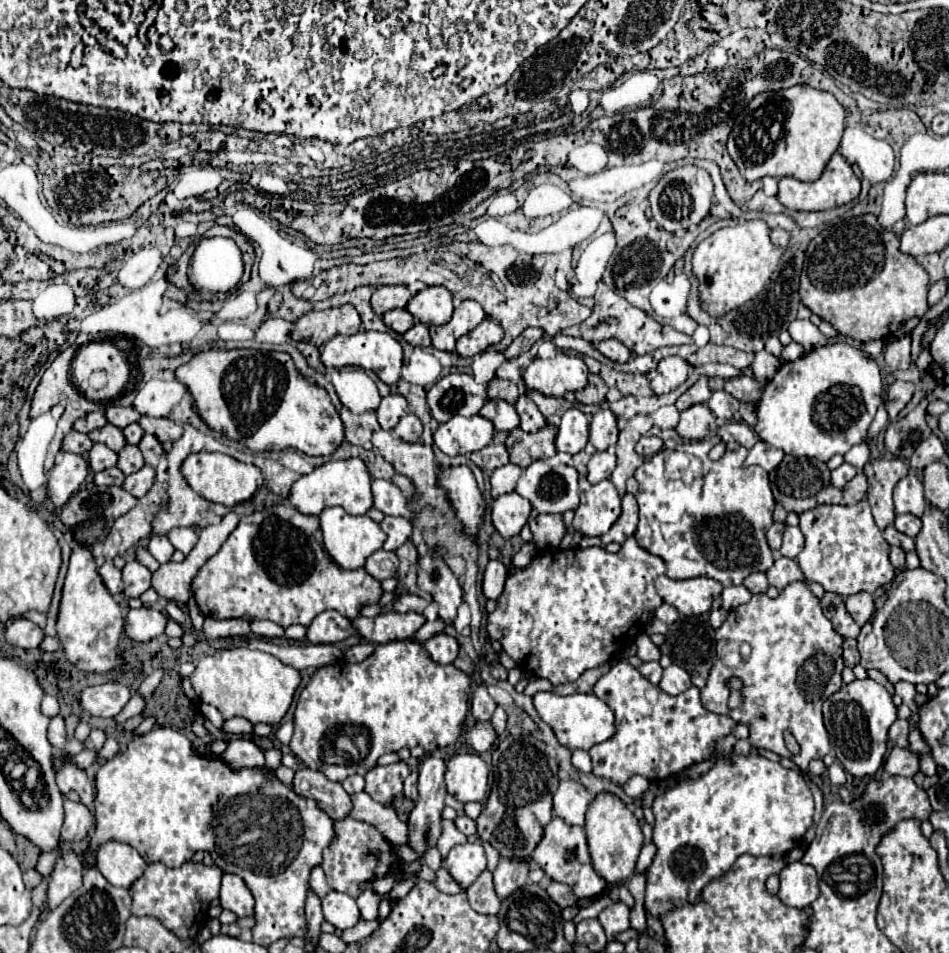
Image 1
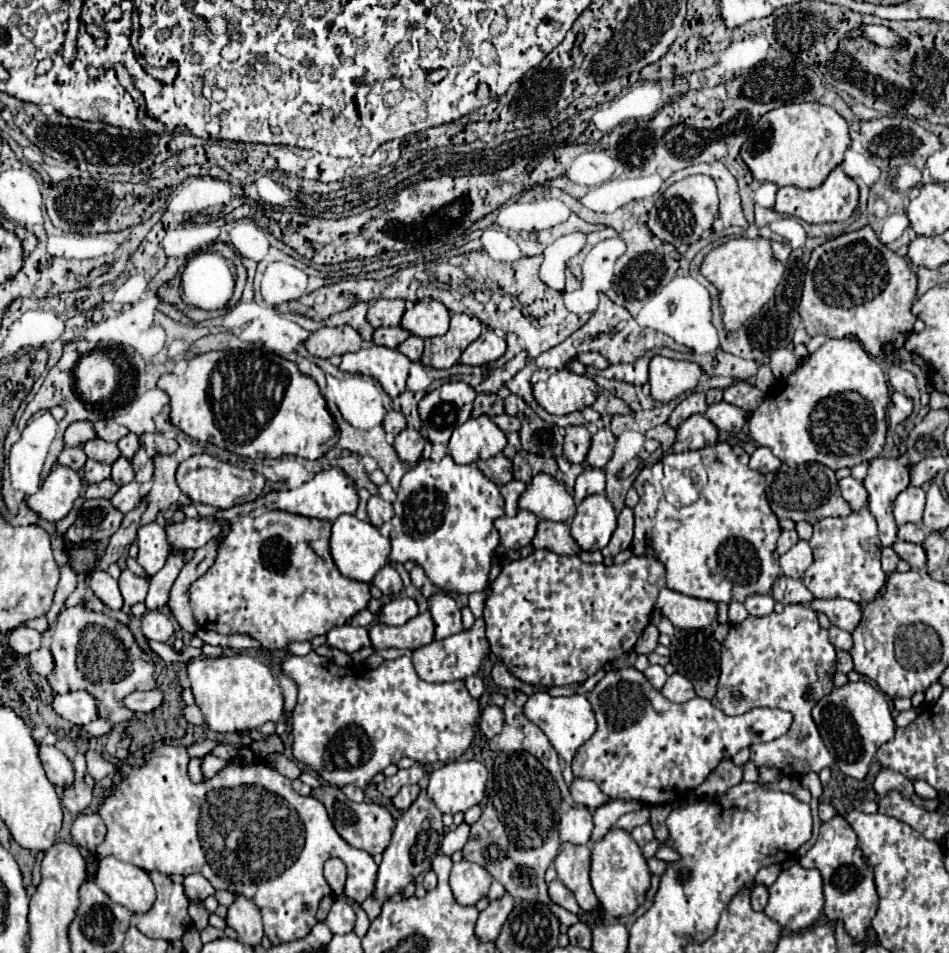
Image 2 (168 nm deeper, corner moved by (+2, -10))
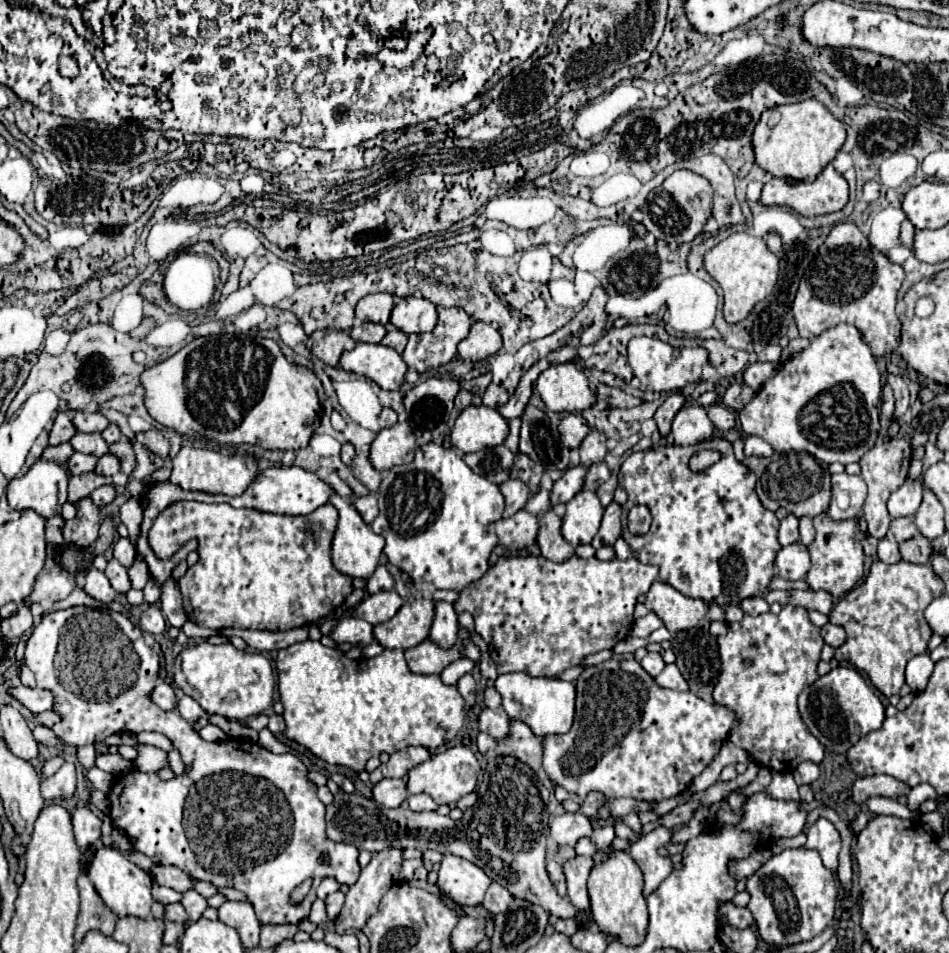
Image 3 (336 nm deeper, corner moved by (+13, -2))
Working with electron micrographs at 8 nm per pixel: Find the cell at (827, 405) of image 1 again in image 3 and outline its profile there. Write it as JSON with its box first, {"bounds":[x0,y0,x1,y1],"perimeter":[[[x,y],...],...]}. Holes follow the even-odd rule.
{"bounds":[738,324,882,462],"perimeter":[[[838,324],[816,336],[806,350],[796,354],[792,360],[784,362],[774,378],[770,378],[758,394],[738,412],[742,430],[764,438],[774,452],[802,452],[806,450],[816,460],[830,462],[858,462],[864,452],[868,452],[878,438],[878,402],[882,394],[880,372],[876,360],[862,340],[860,332],[850,324]]]}

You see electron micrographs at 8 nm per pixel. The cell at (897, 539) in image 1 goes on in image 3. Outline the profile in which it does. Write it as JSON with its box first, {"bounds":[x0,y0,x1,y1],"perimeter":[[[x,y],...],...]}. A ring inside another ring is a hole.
{"bounds":[900,536,932,564],"perimeter":[[[914,536],[912,540],[904,540],[900,542],[900,554],[902,560],[912,562],[912,564],[928,564],[932,548],[930,548],[930,540],[924,536]]]}

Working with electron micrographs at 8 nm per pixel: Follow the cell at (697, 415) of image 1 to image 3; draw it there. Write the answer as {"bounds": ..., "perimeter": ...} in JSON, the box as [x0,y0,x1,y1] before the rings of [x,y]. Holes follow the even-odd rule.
{"bounds":[672,406,714,446],"perimeter":[[[684,406],[672,420],[672,436],[680,446],[698,444],[712,438],[714,424],[702,406]]]}

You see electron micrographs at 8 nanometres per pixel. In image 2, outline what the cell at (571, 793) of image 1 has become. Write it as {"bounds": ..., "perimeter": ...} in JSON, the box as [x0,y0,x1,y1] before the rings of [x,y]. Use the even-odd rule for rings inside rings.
{"bounds":[559,806,593,844],"perimeter":[[[583,806],[571,808],[567,814],[561,816],[561,822],[559,822],[559,838],[561,838],[561,842],[589,844],[591,830],[593,830],[591,812],[587,808],[583,808]]]}

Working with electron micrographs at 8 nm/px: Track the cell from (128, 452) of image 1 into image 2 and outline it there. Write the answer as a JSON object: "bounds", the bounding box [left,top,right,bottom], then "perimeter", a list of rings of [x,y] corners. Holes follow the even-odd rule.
{"bounds":[111,456,133,486],"perimeter":[[[119,456],[113,464],[113,472],[111,472],[111,480],[117,484],[117,486],[123,486],[123,484],[129,484],[133,480],[133,466],[127,458]]]}

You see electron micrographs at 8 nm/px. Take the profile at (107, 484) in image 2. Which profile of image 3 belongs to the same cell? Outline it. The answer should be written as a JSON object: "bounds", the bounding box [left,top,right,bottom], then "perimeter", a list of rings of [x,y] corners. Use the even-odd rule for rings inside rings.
{"bounds":[68,472,112,502],"perimeter":[[[86,472],[80,476],[70,476],[70,484],[68,484],[68,502],[78,502],[84,496],[90,496],[92,490],[96,490],[102,484],[110,484],[112,480],[106,476],[100,476],[96,472]]]}

